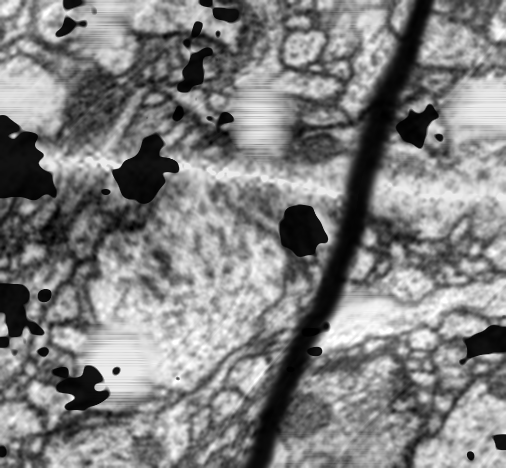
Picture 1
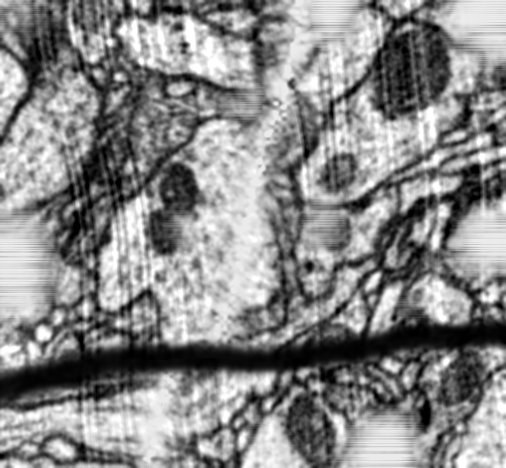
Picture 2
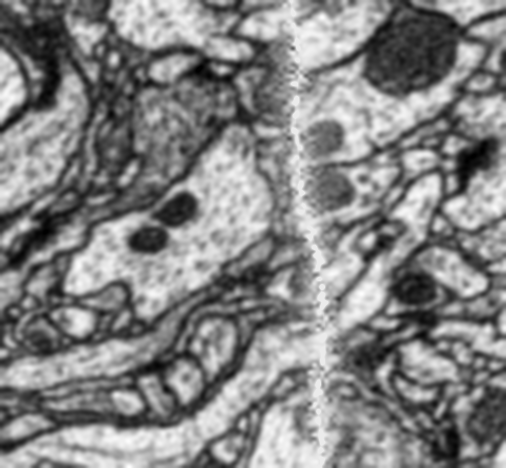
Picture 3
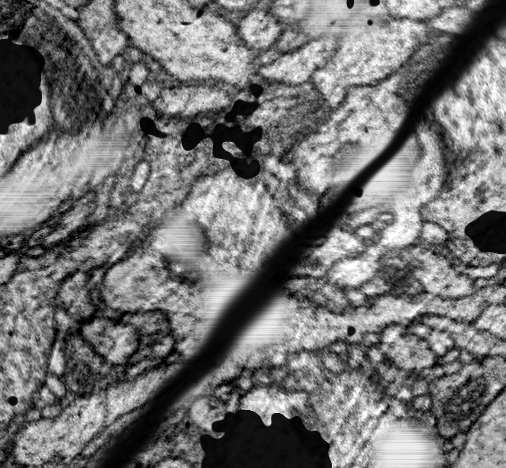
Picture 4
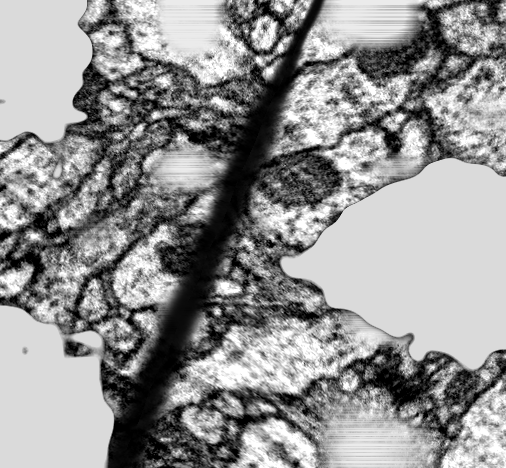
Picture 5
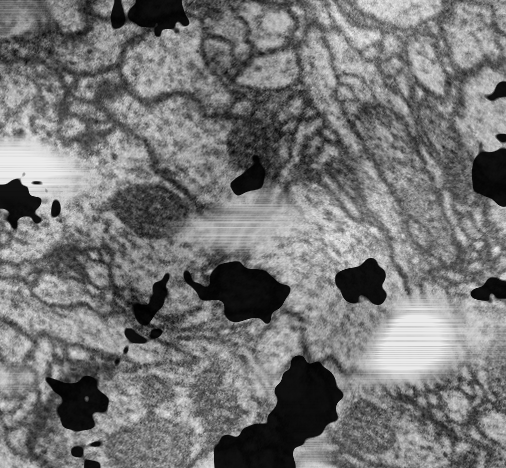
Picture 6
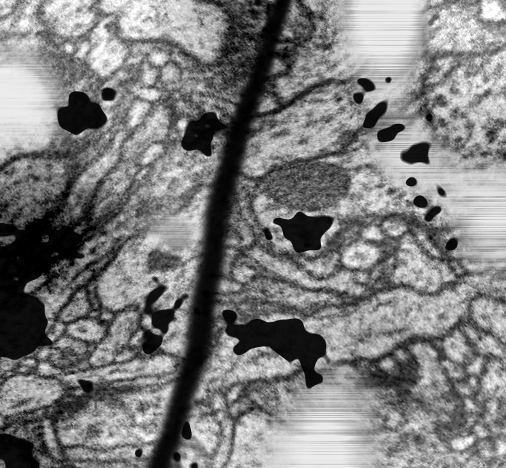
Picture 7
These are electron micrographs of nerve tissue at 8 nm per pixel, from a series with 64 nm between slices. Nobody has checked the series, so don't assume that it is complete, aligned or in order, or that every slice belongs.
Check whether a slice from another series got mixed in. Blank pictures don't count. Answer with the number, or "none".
none

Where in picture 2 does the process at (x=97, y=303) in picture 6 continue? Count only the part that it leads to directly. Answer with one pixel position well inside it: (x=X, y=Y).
(x=443, y=303)

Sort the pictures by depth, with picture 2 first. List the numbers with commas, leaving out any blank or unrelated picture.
2, 3, 4, 5, 7, 1, 6

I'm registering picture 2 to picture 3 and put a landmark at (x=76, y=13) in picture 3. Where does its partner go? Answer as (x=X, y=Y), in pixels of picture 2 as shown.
(x=76, y=22)

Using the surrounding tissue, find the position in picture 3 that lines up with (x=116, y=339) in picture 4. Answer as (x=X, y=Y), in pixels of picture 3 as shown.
(x=73, y=320)

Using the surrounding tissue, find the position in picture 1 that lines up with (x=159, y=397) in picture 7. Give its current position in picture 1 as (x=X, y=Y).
(x=157, y=426)

